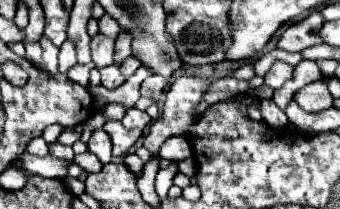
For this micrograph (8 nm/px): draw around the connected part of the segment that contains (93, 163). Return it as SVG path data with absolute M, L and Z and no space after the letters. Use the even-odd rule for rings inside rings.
M85 151L83 155L75 155L75 163L83 167L87 173L97 173L103 169L103 163L91 151Z

